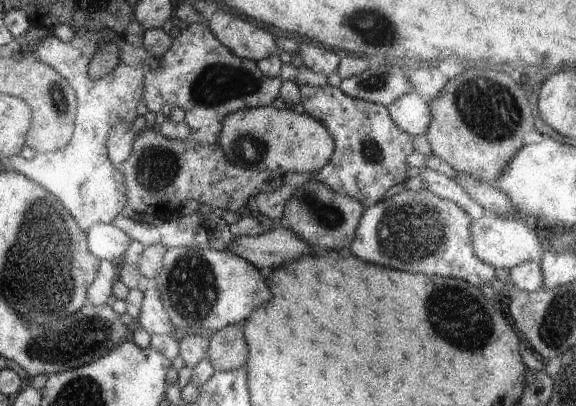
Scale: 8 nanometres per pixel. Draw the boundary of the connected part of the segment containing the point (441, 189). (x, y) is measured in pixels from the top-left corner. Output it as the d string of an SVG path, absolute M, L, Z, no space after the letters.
M421 166L418 169L418 175L423 181L425 189L435 196L450 200L453 204L462 208L471 217L472 221L483 216L485 210L457 184L455 179L439 174L425 166Z

